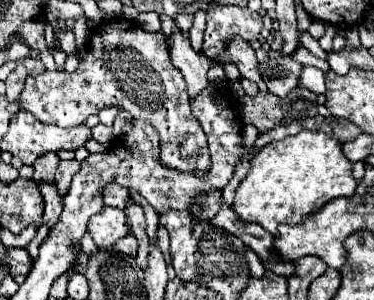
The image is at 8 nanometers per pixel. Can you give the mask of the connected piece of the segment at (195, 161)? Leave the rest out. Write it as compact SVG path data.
M110 19L100 23L86 43L84 61L80 61L74 73L66 71L46 71L38 77L28 77L24 91L20 95L22 109L30 111L42 123L54 123L64 129L70 129L78 123L84 123L88 115L102 111L104 107L118 107L134 115L136 119L146 119L160 135L160 163L168 169L176 169L180 173L194 173L196 177L208 175L210 169L210 153L206 135L200 129L200 123L190 111L190 99L186 93L184 77L170 61L170 53L166 47L166 39L162 33L146 33L138 23L126 19Z

